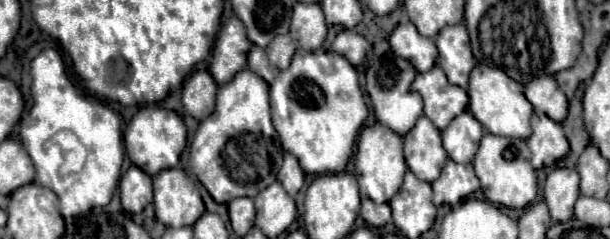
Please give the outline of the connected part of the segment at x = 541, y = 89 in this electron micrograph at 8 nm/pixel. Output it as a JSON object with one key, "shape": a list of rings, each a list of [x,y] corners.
{"shape":[[[545,75],[539,79],[533,79],[529,85],[529,101],[537,111],[545,111],[553,121],[561,123],[567,117],[567,97],[559,89],[555,77]]]}

